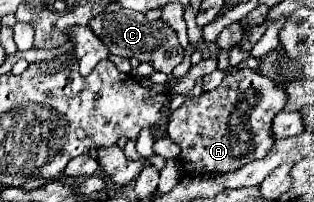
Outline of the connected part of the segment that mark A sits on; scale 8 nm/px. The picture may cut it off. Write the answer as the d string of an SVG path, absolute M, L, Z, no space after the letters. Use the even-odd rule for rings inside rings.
M243 68L237 74L229 74L223 78L223 82L211 90L201 92L199 96L191 96L185 100L181 108L175 110L171 116L171 122L167 126L169 138L181 148L181 164L185 172L189 174L227 174L243 168L245 164L265 158L269 150L275 144L275 138L271 136L271 122L273 116L279 114L287 104L287 92L275 84L275 80L251 70Z

